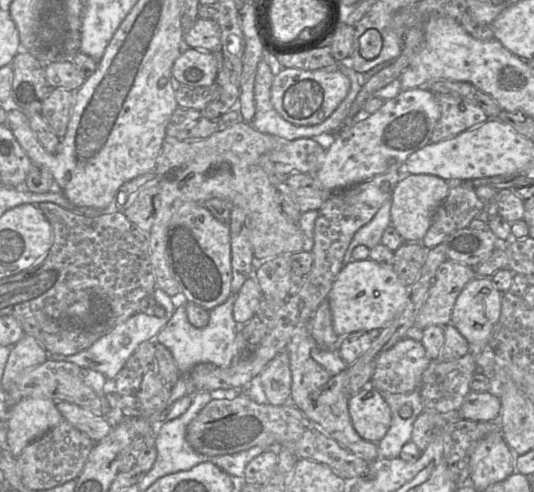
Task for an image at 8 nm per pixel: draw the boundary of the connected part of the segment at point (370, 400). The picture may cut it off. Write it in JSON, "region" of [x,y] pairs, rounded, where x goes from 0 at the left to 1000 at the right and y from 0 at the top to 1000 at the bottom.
{"region":[[[695,780],[652,811],[659,864],[685,896],[708,900],[732,862],[732,833],[712,795]]]}

